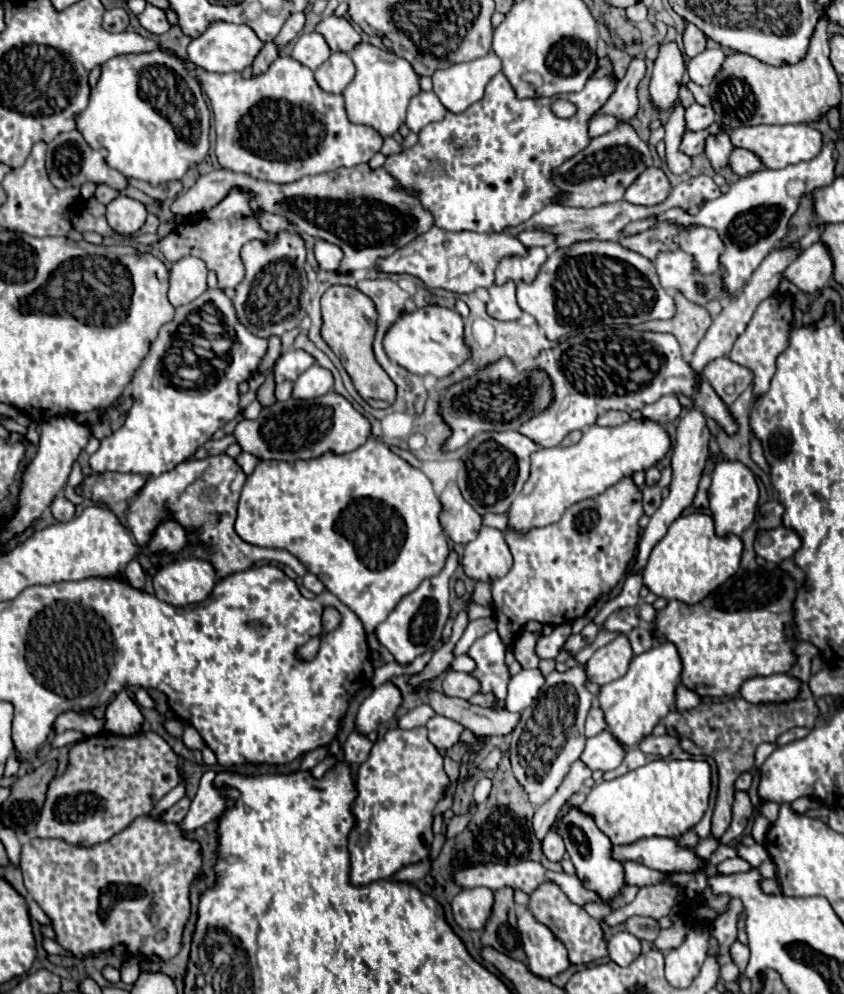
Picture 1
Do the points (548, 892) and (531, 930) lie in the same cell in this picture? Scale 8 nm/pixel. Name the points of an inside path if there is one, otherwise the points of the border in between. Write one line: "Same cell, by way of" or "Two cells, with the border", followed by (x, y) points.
Two cells, with the border (527, 908), (536, 919), (536, 922), (547, 926), (552, 931), (555, 939), (560, 940), (566, 947), (571, 965)

